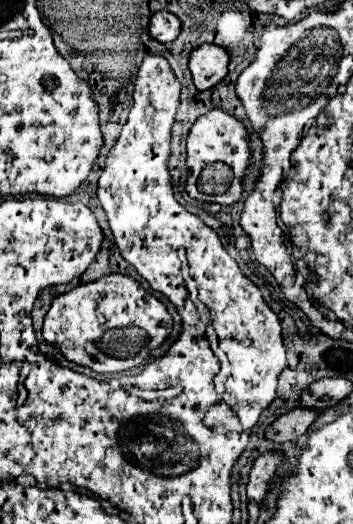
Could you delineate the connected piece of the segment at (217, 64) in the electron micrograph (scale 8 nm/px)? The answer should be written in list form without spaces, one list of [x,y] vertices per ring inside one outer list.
[[[202,44],[190,52],[188,68],[196,90],[210,90],[228,74],[228,52],[216,44]]]

